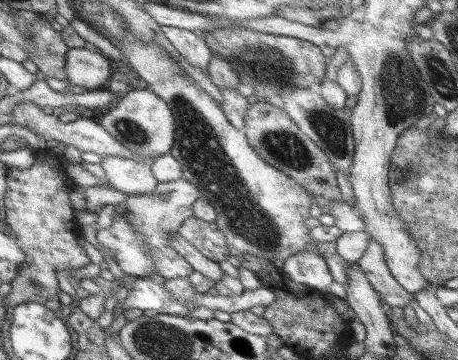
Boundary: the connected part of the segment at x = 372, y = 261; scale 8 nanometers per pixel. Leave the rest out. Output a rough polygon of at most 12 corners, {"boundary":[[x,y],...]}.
{"boundary":[[375,240],[357,260],[371,290],[389,308],[403,310],[415,296],[387,272]]}

